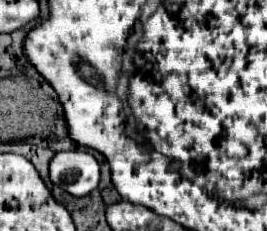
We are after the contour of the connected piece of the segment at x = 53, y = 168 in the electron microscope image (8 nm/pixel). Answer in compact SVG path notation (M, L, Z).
M57 152L49 164L51 182L73 196L87 196L99 186L101 166L89 152Z

